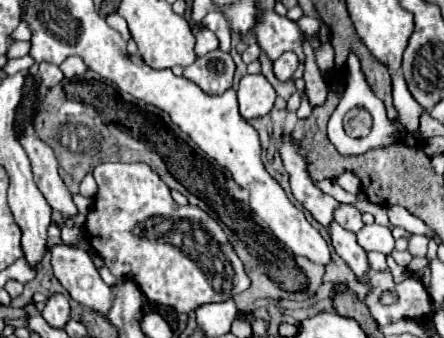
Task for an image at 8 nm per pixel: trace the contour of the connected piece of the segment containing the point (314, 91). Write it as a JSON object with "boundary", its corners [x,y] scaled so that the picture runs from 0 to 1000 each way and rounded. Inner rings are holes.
{"boundary":[[[689,127],[685,139],[685,163],[689,163],[689,210],[685,210],[685,240],[689,240],[689,293],[698,305],[698,317],[721,317],[721,305],[730,305],[730,293],[739,287],[739,246],[734,234],[721,222],[712,180],[707,180],[707,151],[703,139]]]}

